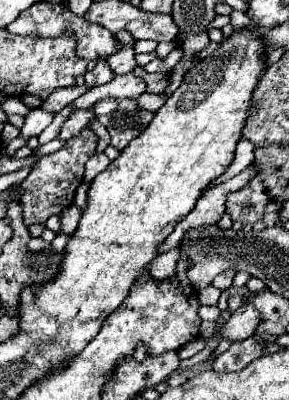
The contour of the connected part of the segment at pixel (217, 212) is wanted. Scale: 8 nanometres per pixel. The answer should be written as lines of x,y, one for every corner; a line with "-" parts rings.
248,166
248,168
242,170
238,176
234,176
234,178
230,178
230,180
222,182
222,184
216,184
216,186
208,188
208,190
200,196
196,208
194,208
194,210
174,228
174,232
160,244
160,254
164,254
164,252
176,248
176,246
182,242
182,238
184,238
184,234
186,234
188,230
198,228
198,226
216,224
216,222
222,218
224,210
226,210
226,196
228,196
230,192
242,190
242,188
244,188
254,176
258,176
258,174
260,174
260,170
258,170
256,166

